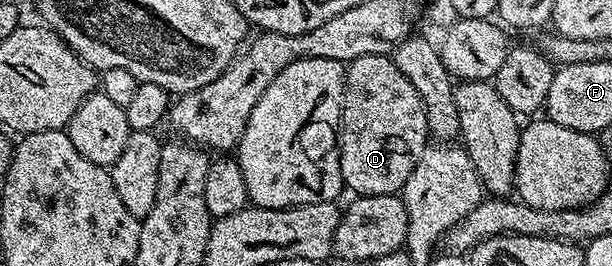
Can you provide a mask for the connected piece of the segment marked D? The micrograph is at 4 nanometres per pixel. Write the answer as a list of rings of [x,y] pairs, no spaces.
[[[386,55],[366,56],[350,61],[346,65],[343,78],[343,118],[339,134],[339,161],[341,162],[344,185],[348,189],[352,188],[352,193],[355,196],[394,196],[402,193],[409,174],[413,174],[413,166],[417,166],[417,162],[421,162],[421,154],[425,154],[428,143],[427,115],[425,114],[425,106],[421,102],[421,94],[417,94],[417,90],[413,90],[413,82],[409,82],[409,78],[405,78],[405,74],[401,74],[401,70],[397,70],[394,59],[390,55]]]

